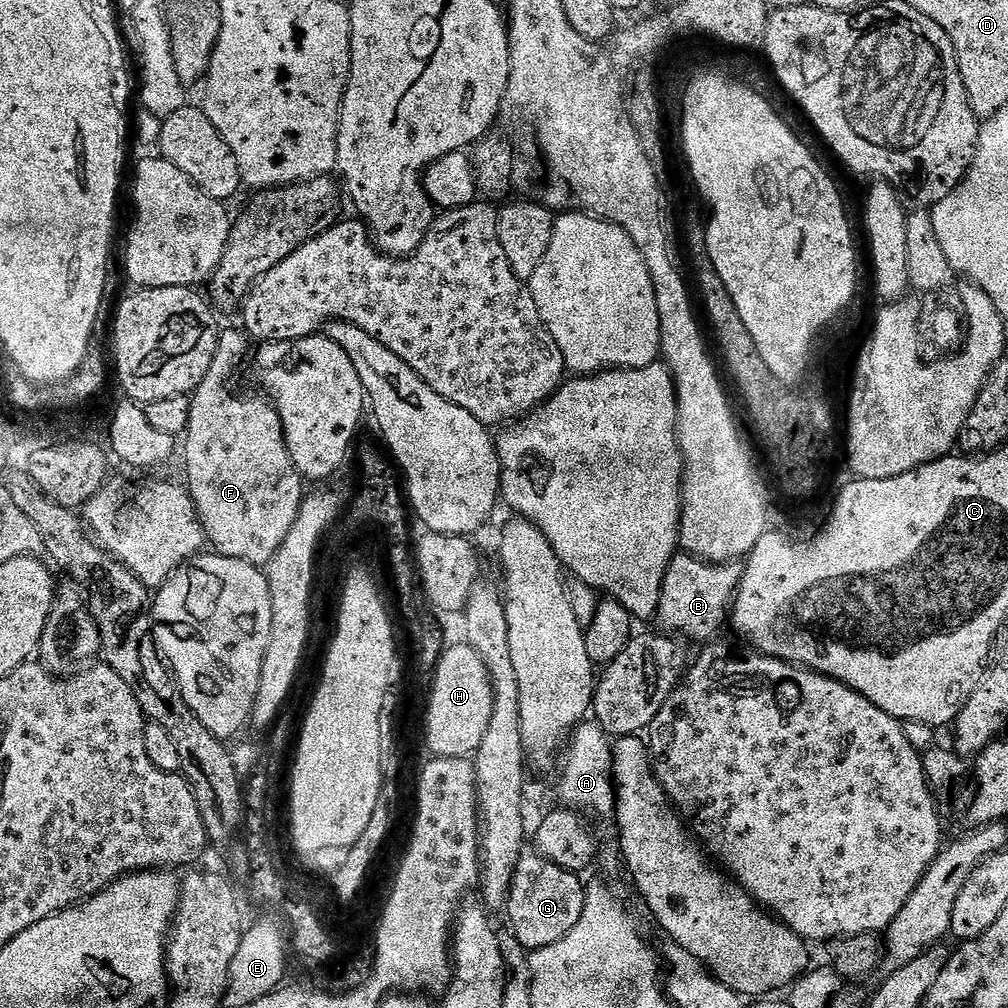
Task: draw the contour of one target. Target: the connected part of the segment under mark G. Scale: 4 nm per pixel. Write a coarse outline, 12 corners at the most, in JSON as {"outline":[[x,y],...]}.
{"outline":[[535,849],[520,853],[505,904],[525,951],[578,924],[587,887]]}

